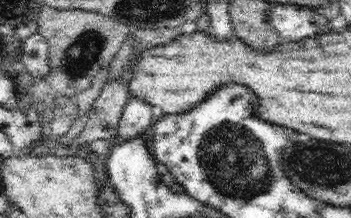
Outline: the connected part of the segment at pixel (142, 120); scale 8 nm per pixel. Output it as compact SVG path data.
M132 97L118 121L116 135L111 138L111 145L134 139L140 134L150 133L152 128L152 107L142 101L142 97Z

